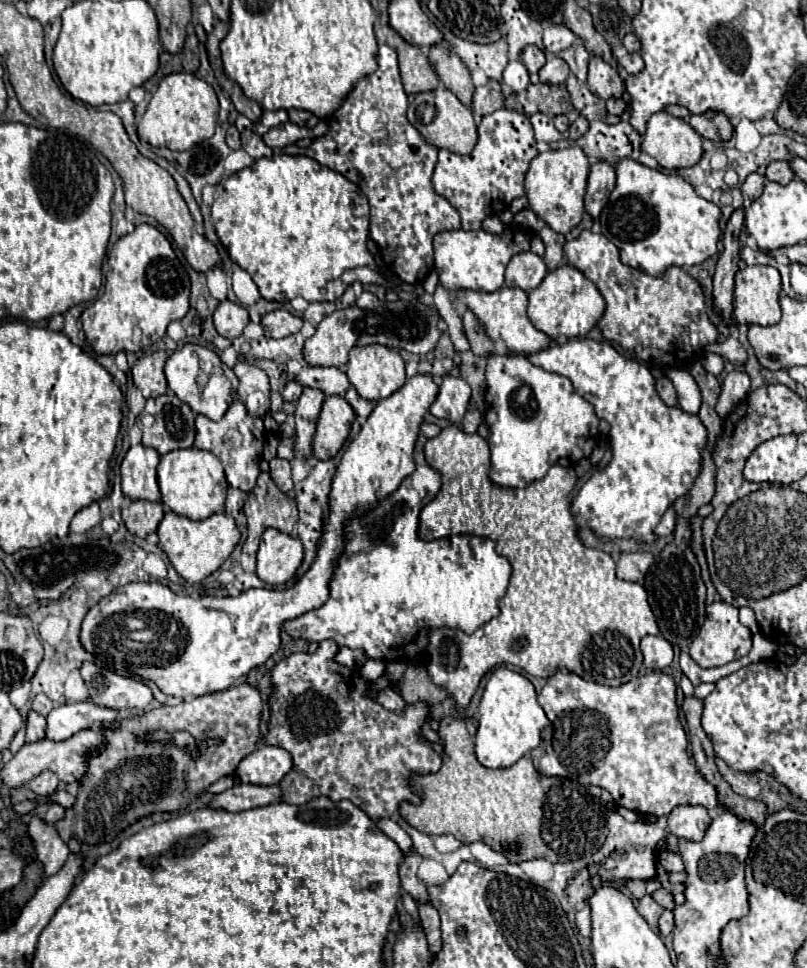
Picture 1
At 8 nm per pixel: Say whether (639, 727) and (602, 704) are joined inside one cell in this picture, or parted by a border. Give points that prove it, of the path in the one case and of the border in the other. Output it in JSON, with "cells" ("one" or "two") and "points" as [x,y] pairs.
{"cells":"one","points":[[624,720]]}

